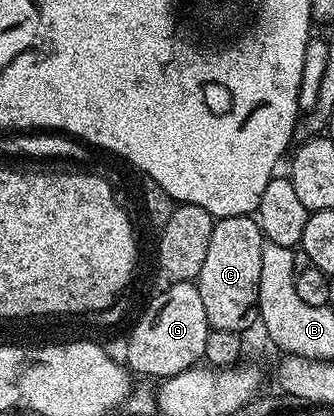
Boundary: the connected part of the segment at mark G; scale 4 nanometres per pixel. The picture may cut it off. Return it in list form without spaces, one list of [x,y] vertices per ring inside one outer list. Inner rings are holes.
[[[195,283],[171,284],[157,291],[157,296],[144,308],[128,336],[128,360],[133,373],[167,378],[185,372],[204,360],[206,338],[210,331],[206,318],[206,306],[202,306],[202,294]],[[136,371],[136,372],[135,372]]]

